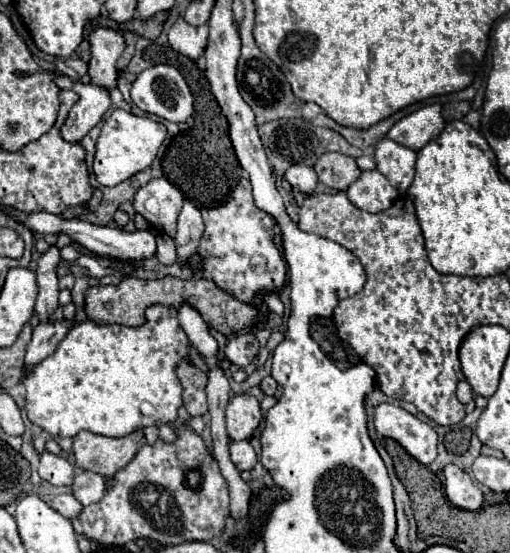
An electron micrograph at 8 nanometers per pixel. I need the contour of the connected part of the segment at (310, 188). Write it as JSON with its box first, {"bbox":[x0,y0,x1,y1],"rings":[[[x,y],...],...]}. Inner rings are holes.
{"bbox":[284,166,318,194],"rings":[[[290,166],[284,178],[292,184],[294,192],[302,192],[302,194],[312,194],[318,184],[318,178],[310,166]]]}

